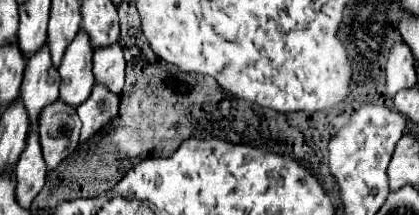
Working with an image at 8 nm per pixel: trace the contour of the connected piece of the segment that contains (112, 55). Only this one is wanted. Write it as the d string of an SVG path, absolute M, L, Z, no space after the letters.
M119 43L95 49L93 53L93 75L97 83L103 83L109 91L121 95L123 75L125 75L125 59Z

